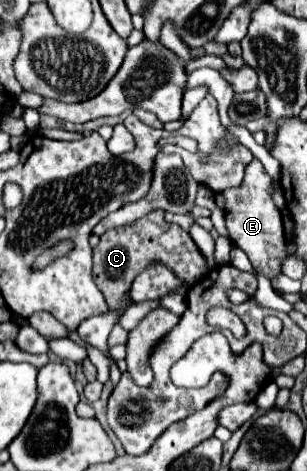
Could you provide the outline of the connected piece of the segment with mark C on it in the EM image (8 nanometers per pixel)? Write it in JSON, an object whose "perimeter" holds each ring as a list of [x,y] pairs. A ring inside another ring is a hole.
{"perimeter":[[[151,211],[149,215],[145,215],[143,219],[137,219],[131,225],[125,225],[123,229],[111,229],[107,233],[101,235],[99,245],[93,249],[93,281],[97,285],[97,289],[103,291],[103,297],[107,301],[107,305],[111,309],[119,309],[121,307],[121,297],[129,291],[133,279],[151,263],[151,261],[159,261],[163,265],[167,265],[169,269],[173,269],[183,281],[187,283],[199,283],[203,279],[203,275],[207,275],[207,267],[205,267],[205,259],[199,253],[199,249],[195,247],[193,239],[189,237],[189,233],[185,229],[181,229],[175,223],[165,221],[165,211]]]}

